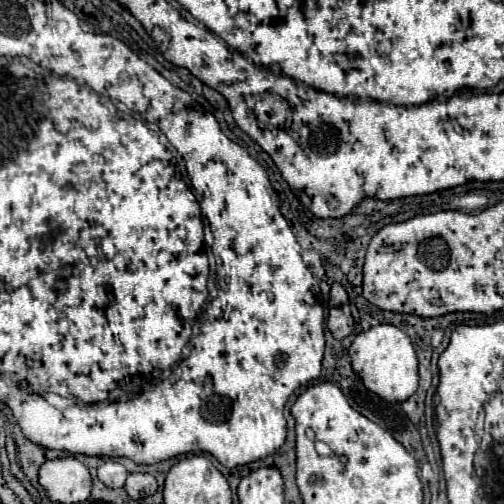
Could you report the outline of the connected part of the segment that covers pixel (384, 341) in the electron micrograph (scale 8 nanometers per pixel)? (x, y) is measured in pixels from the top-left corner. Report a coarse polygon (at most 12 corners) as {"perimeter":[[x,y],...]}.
{"perimeter":[[393,324],[349,348],[365,388],[405,402],[419,388],[413,342]]}

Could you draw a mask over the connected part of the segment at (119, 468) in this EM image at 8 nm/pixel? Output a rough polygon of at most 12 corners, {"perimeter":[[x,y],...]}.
{"perimeter":[[107,460],[97,470],[109,488],[121,488],[129,472],[121,462]]}

